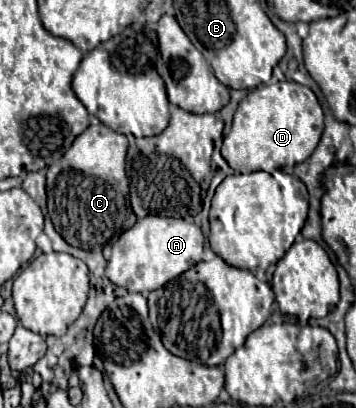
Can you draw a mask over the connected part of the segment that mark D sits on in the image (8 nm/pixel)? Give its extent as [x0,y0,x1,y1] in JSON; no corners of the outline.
[221,81,323,173]

